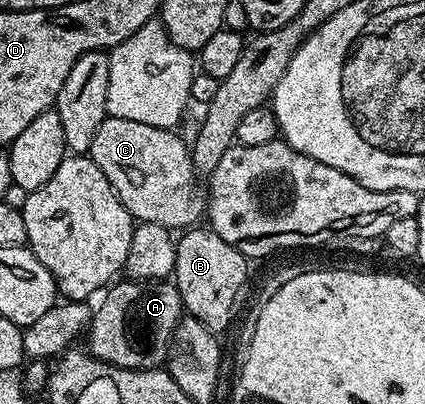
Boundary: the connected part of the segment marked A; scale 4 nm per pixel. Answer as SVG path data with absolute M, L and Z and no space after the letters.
M127 278L125 282L115 282L101 296L102 304L93 312L88 328L88 351L93 358L113 367L153 371L161 368L169 356L170 338L184 317L182 298L173 282L166 279Z

